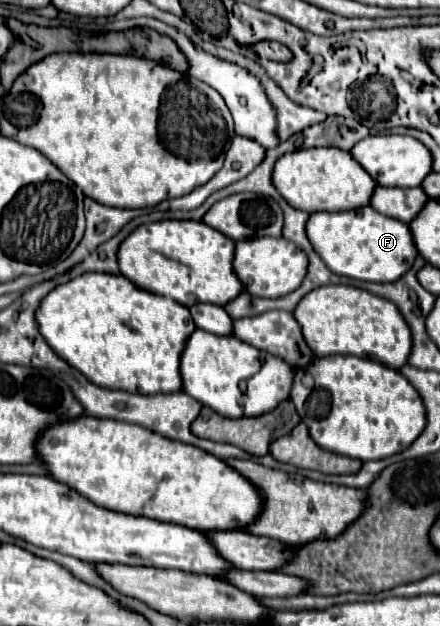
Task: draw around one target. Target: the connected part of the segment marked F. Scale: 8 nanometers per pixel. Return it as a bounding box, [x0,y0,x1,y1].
[306,206,418,282]

